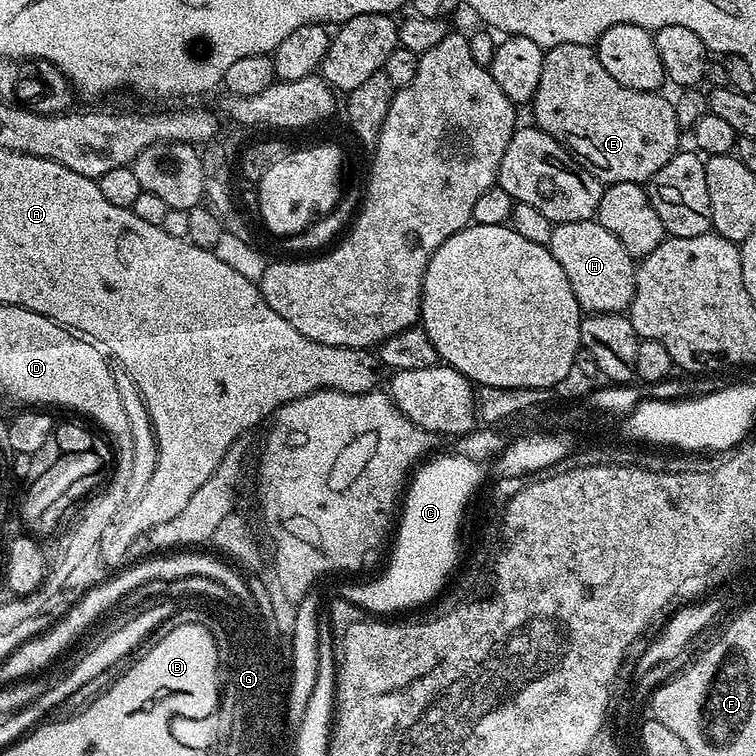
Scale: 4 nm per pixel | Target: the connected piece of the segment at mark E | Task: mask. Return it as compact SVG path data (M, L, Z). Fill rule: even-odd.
M563 44L562 46L554 46L547 49L542 62L542 78L538 78L538 90L532 96L530 111L534 119L535 127L540 128L546 134L550 134L550 138L554 138L560 143L564 149L575 158L576 163L584 167L587 172L594 174L594 178L599 180L601 185L621 184L622 182L630 182L631 184L647 185L654 174L658 174L658 170L662 170L662 166L666 166L666 162L670 162L670 158L674 158L677 152L681 151L680 135L682 129L678 118L676 117L676 105L671 99L667 100L664 94L660 92L643 92L642 90L630 90L630 86L622 86L606 71L606 66L602 66L602 62L598 62L598 54L595 47L591 44Z

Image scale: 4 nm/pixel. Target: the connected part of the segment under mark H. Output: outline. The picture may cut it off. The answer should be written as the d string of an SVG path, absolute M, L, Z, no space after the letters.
M595 219L558 224L553 227L546 246L550 254L554 254L554 262L562 266L566 282L570 282L570 290L574 290L574 298L585 313L623 313L631 305L638 264L606 226L596 223Z

